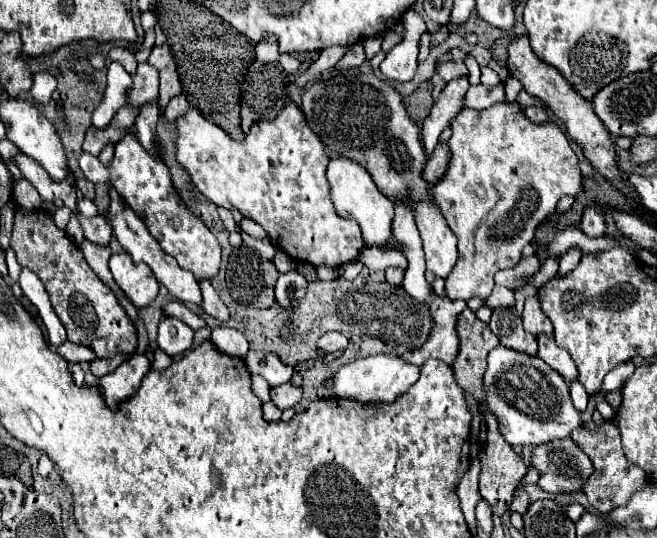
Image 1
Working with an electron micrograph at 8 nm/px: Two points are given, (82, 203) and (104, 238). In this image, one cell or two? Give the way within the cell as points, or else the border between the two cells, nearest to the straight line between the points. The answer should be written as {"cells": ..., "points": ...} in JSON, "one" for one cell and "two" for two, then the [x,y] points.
{"cells":"two","points":[[75,209],[78,209],[79,213],[81,213],[81,215],[83,217],[86,217],[87,219],[92,219],[92,217],[96,217],[99,214]]}

